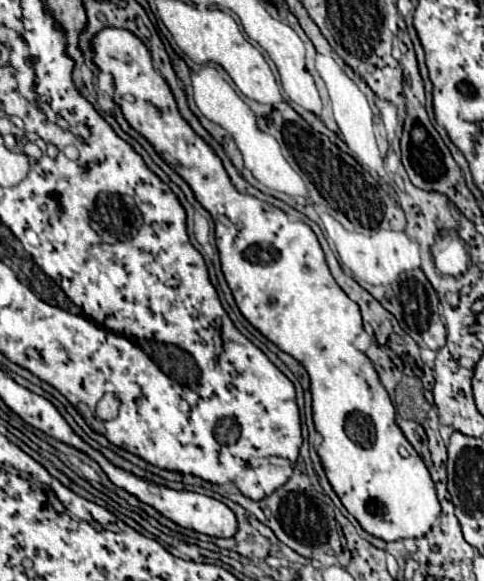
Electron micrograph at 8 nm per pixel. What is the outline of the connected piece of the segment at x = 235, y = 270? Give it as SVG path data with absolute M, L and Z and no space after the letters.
M104 27L94 35L92 49L94 65L102 73L110 73L114 77L112 99L122 109L130 127L136 129L156 149L158 155L164 157L164 163L188 183L196 201L212 215L222 273L240 313L268 341L272 341L284 353L292 355L306 369L312 391L312 419L316 431L322 435L318 457L342 505L366 533L378 539L396 541L408 537L418 539L426 535L440 515L434 481L420 455L408 443L404 433L396 427L394 405L386 389L380 385L370 359L354 345L358 333L362 331L360 309L330 275L314 231L306 223L290 221L284 211L236 191L222 167L222 161L210 149L210 145L206 145L180 117L170 87L166 85L164 77L152 67L152 57L148 49L134 33L130 33L128 29Z

